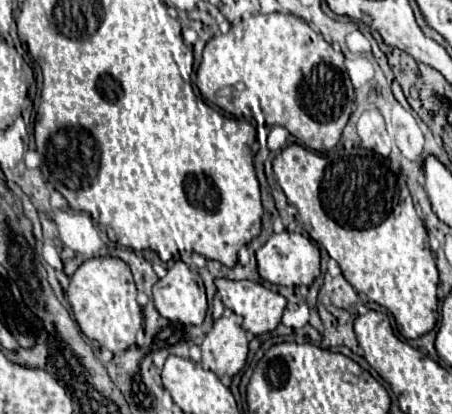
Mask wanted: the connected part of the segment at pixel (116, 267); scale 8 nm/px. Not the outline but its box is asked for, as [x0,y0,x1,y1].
[65,256,143,352]

